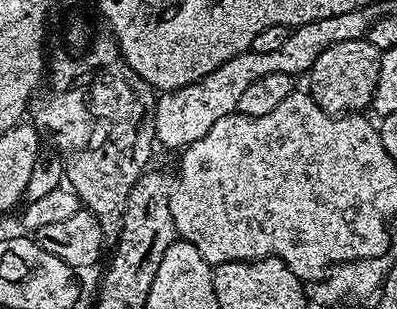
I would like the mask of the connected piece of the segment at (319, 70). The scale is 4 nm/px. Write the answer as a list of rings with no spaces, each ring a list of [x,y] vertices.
[[[364,38],[346,40],[342,44],[334,44],[314,60],[310,71],[312,99],[324,109],[327,114],[350,114],[371,107],[372,97],[378,84],[381,51],[374,48]]]

